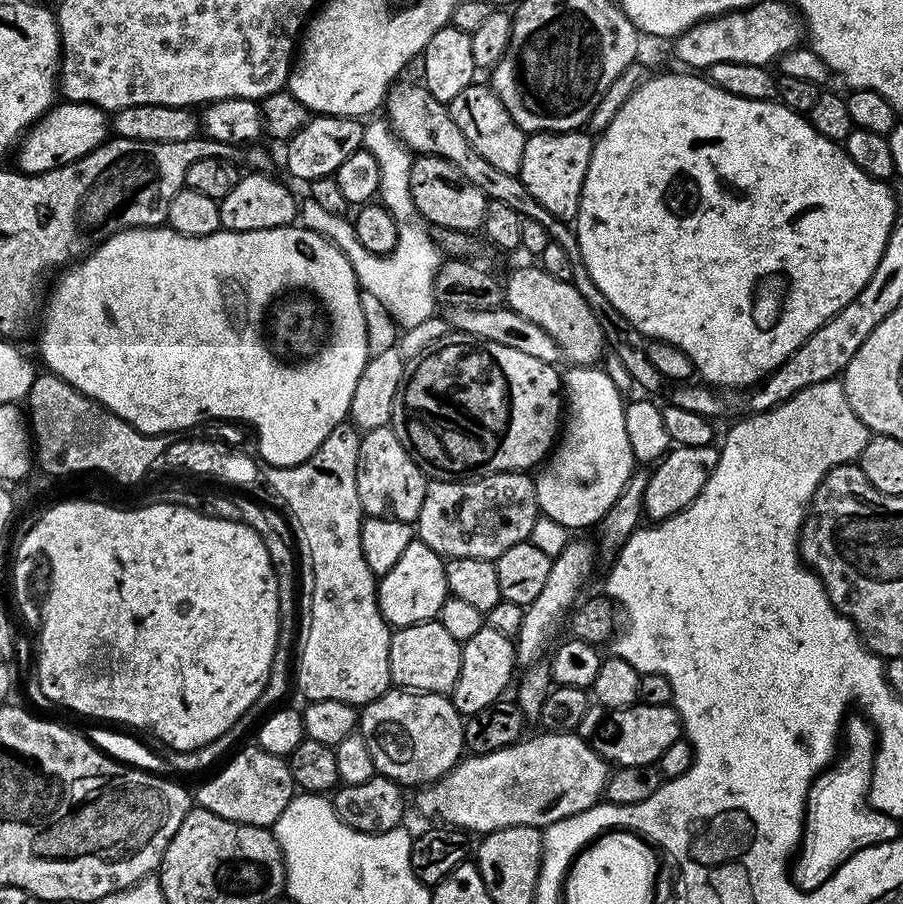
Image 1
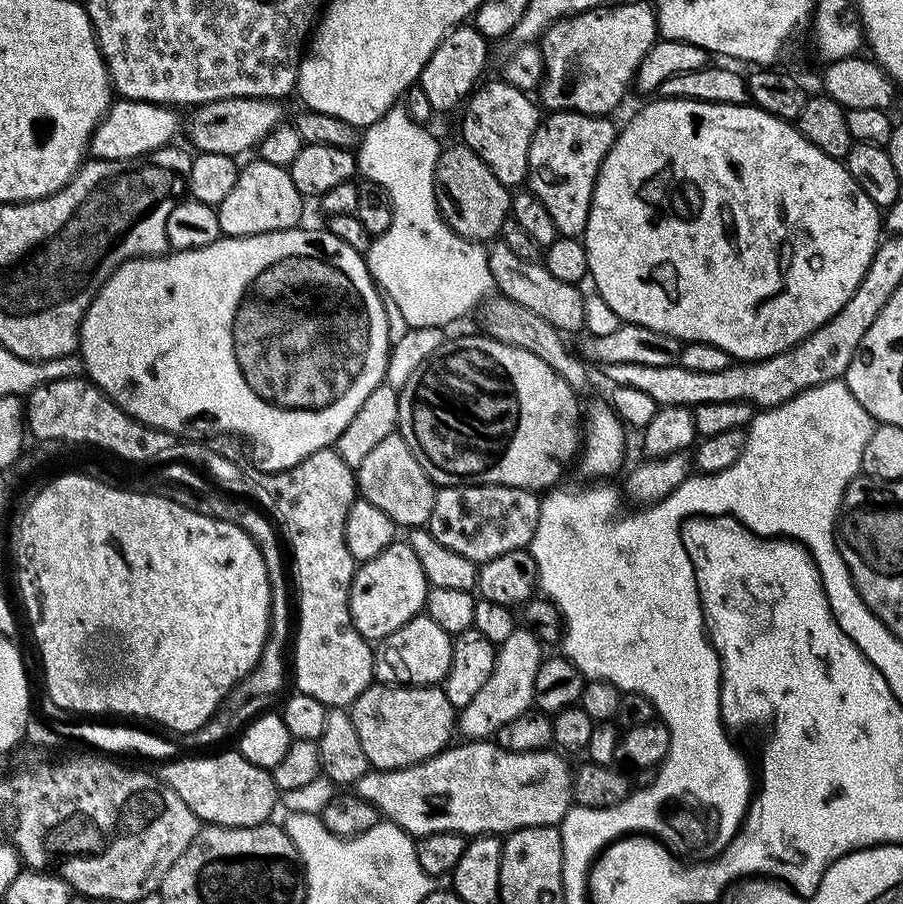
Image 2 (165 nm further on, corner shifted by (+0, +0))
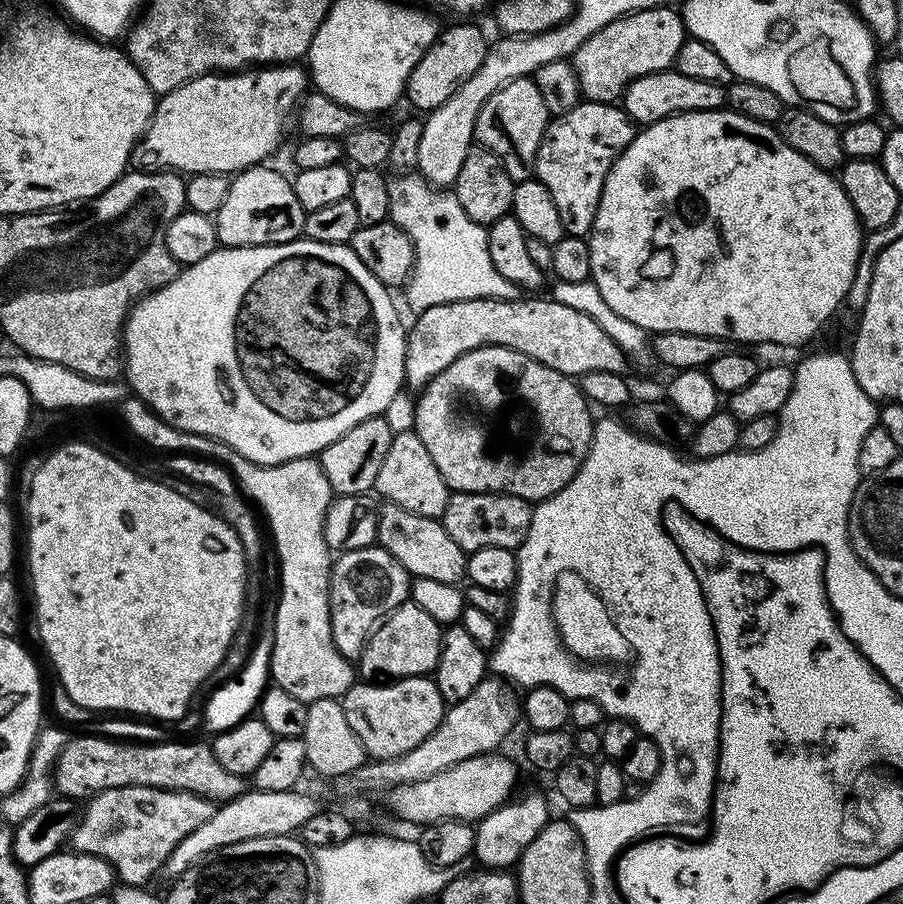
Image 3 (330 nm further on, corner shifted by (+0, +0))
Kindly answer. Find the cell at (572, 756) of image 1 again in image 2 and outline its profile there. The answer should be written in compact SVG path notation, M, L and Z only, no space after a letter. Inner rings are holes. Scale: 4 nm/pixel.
M488 740L460 742L457 748L449 746L437 756L409 768L395 768L389 772L370 770L355 784L354 792L373 804L385 821L397 824L416 838L435 832L458 832L468 838L481 834L507 834L530 826L556 826L564 819L573 803L573 769L568 768L563 758L556 750L508 752Z

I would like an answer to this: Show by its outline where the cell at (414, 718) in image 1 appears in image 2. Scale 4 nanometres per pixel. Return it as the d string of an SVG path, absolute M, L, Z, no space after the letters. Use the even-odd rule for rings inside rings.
M373 683L350 706L354 730L358 730L358 739L362 741L362 750L366 750L366 758L373 769L389 772L395 768L409 768L421 764L423 760L437 756L449 747L448 740L454 736L458 724L457 709L452 707L450 698L446 698L440 686L393 686L391 684Z

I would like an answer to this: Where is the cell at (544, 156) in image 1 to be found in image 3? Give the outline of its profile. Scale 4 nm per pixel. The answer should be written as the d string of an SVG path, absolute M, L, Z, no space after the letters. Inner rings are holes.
M581 102L574 110L549 119L538 146L534 176L554 197L565 236L587 237L591 233L606 178L636 133L633 120L615 103Z

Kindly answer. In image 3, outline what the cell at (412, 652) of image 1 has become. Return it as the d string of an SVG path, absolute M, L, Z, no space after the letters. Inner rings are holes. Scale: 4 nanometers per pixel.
M405 602L398 605L392 613L384 617L376 625L375 632L369 636L364 644L364 649L358 661L358 672L365 681L372 682L377 678L403 678L405 676L428 676L435 673L436 663L440 657L440 637L442 626L426 614L426 610L421 610L418 605Z

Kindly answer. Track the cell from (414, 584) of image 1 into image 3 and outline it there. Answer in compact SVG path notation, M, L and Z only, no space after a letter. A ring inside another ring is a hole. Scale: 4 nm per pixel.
M373 546L339 553L330 578L330 630L334 646L348 660L359 661L364 644L376 625L410 596L410 577L385 548Z

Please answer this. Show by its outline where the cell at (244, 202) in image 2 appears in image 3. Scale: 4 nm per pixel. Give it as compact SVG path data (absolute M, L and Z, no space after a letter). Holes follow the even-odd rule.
M268 167L245 168L231 177L226 202L214 217L216 239L223 247L253 248L301 239L306 215L302 202L294 194L291 179Z

